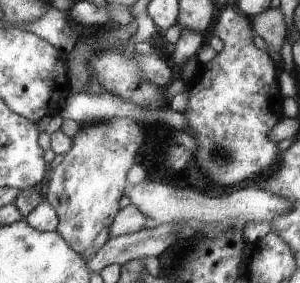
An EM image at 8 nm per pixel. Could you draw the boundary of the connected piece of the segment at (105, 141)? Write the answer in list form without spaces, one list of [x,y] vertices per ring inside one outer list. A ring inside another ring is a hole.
[[[125,117],[90,125],[82,123],[71,139],[71,148],[64,154],[62,162],[50,171],[43,200],[55,209],[55,232],[85,264],[110,238],[110,226],[119,212],[118,201],[128,184],[125,175],[135,164],[144,133],[144,128]]]

